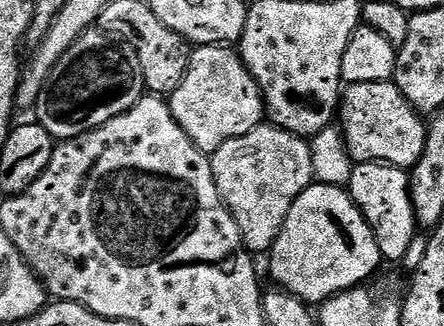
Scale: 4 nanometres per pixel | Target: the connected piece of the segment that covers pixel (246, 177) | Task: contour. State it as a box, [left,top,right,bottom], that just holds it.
[209,125,313,253]

